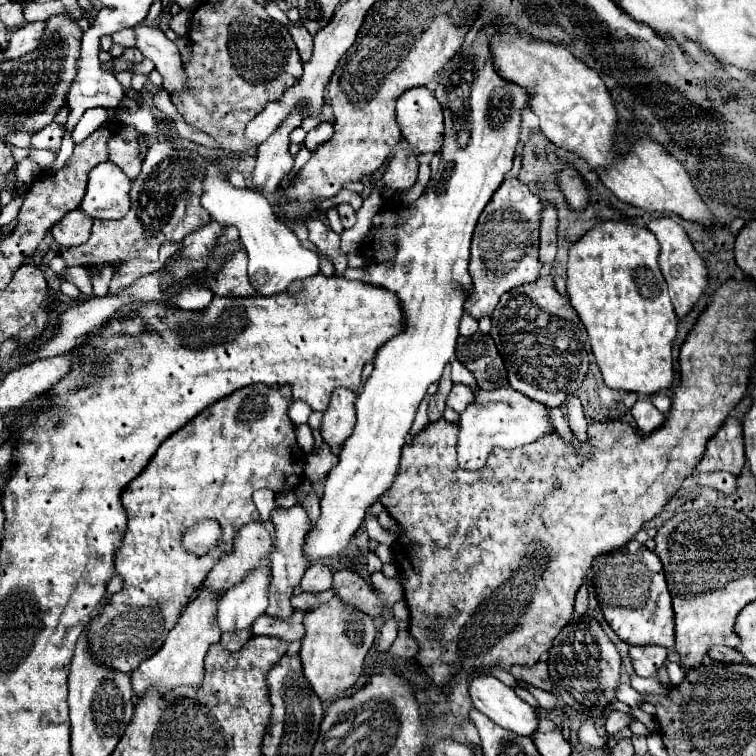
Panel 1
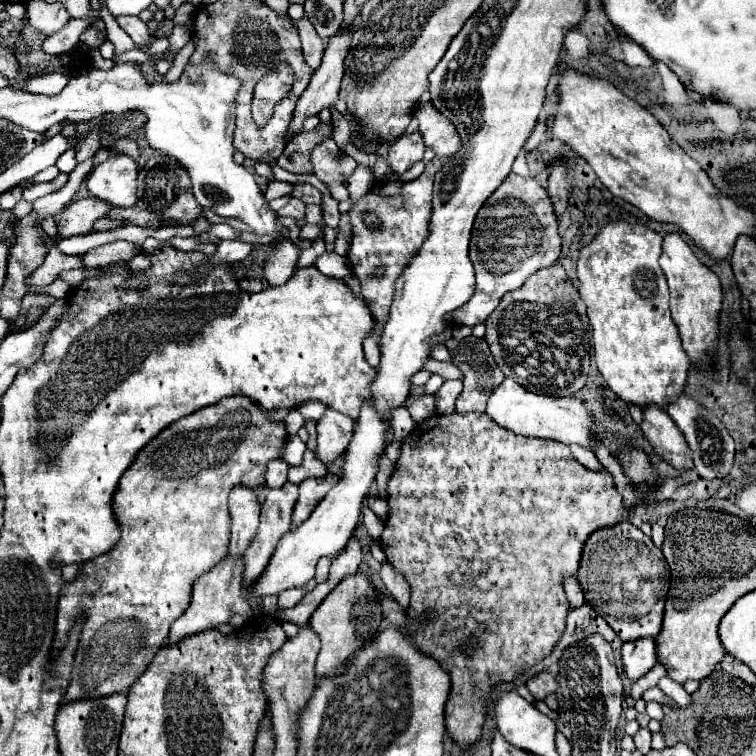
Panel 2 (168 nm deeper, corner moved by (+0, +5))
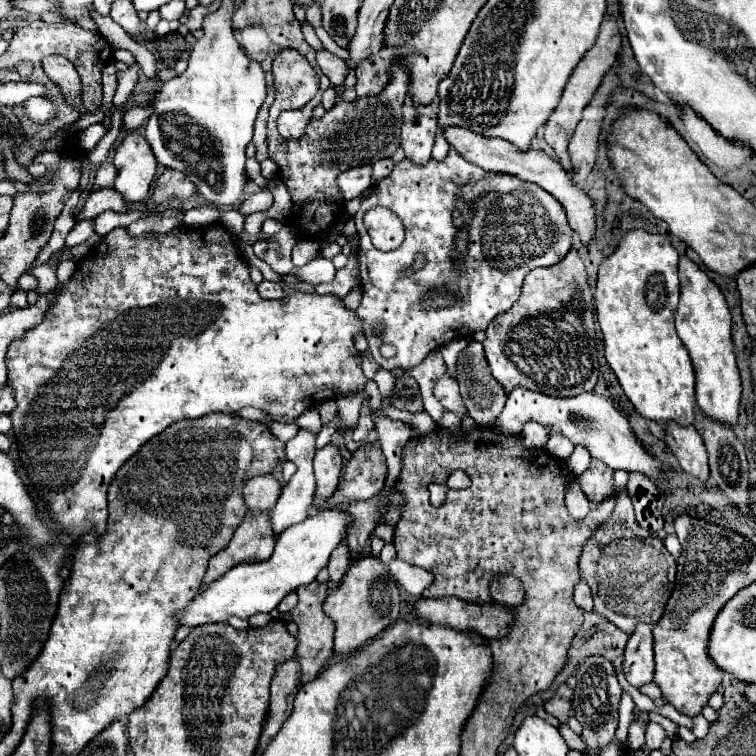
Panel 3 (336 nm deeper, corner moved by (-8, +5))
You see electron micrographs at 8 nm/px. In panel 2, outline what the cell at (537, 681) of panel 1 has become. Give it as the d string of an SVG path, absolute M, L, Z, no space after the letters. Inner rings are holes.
M542 672L542 674L538 674L538 676L536 676L534 680L530 680L526 686L528 686L530 694L532 694L536 700L544 700L546 696L554 694L556 688L558 688L558 684L556 684L556 680L552 678L550 672Z

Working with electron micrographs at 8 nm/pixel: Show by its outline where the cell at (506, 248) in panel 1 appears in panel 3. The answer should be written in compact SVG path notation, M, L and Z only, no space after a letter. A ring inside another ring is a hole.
M452 148L442 162L430 160L426 166L416 166L404 158L400 164L396 164L394 170L390 172L390 176L386 176L382 182L378 182L372 188L372 194L368 198L362 198L362 204L354 216L354 222L358 228L358 236L360 236L358 262L362 268L360 284L364 290L364 296L362 296L362 302L356 310L356 314L360 314L360 318L364 320L364 334L366 334L368 348L370 348L372 356L386 370L394 370L394 368L410 370L410 368L418 366L432 350L448 344L452 340L452 334L466 336L466 334L472 334L478 330L486 330L494 316L510 310L512 304L518 300L522 282L530 270L534 270L538 266L558 264L572 248L572 228L566 220L566 212L564 212L562 204L552 194L548 194L540 186L524 182L512 174L484 172L478 166L468 164ZM456 194L460 194L466 200L476 204L476 214L474 214L472 230L470 230L470 250L462 256L462 260L464 260L462 272L454 272L454 268L452 268L452 258L456 256L454 246L452 246L452 240L456 236L456 226L452 224L452 202L454 202ZM372 206L386 206L394 214L398 214L398 218L402 220L402 224L406 228L406 240L402 242L400 248L382 252L372 246L369 234L362 222L364 212L370 210ZM416 252L424 254L426 266L420 272L416 272L414 276L398 280L398 272L408 268L414 262ZM428 288L450 288L462 296L462 302L458 306L432 308L426 312L420 306L420 298ZM374 324L384 326L382 334L374 332L374 328L372 328ZM382 344L392 344L396 348L396 356L384 358L380 354Z

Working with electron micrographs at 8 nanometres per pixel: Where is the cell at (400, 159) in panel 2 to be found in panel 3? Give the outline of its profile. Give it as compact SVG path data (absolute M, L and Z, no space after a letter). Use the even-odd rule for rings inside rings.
M409 102L405 103L400 146L410 162L424 166L430 160L436 128L438 116L430 110L430 106L424 106L424 110L414 110ZM408 113L412 113L412 116L407 116Z

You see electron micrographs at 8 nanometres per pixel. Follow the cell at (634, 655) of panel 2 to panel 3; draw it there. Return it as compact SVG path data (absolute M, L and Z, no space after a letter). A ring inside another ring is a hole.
M636 626L630 634L624 652L624 676L626 680L640 688L654 680L654 654L652 654L652 626Z

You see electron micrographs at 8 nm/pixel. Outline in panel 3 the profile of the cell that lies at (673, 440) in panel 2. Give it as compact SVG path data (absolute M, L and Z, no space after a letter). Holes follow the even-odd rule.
M666 422L664 442L686 474L696 476L702 482L708 480L708 454L694 426L678 426L676 422Z

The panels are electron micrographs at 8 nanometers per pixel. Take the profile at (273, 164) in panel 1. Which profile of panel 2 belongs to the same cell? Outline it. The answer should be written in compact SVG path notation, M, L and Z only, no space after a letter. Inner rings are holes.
M354 26L344 28L328 40L322 66L314 72L310 86L296 104L296 114L292 118L288 136L296 136L308 116L318 114L322 108L328 108L336 102L340 92L340 80L344 76L344 58L352 44L352 28Z

